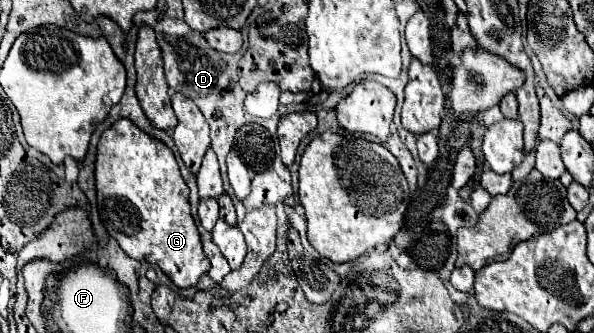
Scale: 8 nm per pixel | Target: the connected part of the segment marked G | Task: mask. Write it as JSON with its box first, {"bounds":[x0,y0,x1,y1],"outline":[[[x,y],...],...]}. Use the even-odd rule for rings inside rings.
{"bounds":[95,120,211,286],"outline":[[[117,120],[99,138],[95,184],[101,222],[119,246],[135,260],[157,264],[175,286],[195,286],[211,262],[203,252],[189,208],[189,188],[173,152],[131,120]]]}

